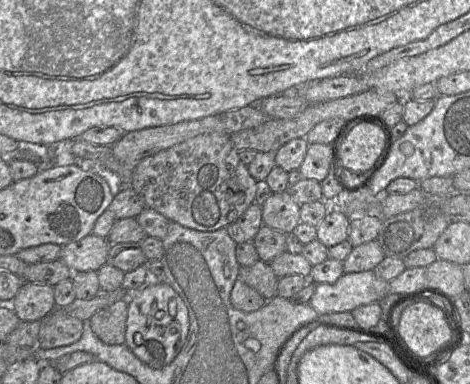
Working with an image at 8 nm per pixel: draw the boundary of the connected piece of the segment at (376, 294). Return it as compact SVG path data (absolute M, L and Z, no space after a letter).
M374 271L344 273L334 283L316 284L309 304L319 315L351 312L362 305L379 303L388 293L389 282L379 278Z

